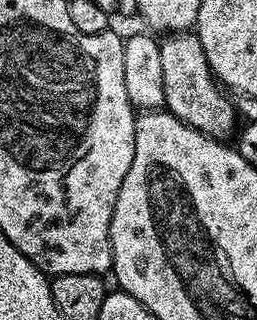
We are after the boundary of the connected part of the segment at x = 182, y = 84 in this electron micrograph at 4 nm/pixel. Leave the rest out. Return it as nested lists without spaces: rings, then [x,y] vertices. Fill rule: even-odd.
[[[196,31],[174,32],[161,40],[163,62],[163,94],[165,108],[179,118],[187,126],[199,130],[204,136],[211,136],[214,140],[228,141],[238,127],[239,113],[234,101],[224,96],[222,85],[213,71],[209,68],[207,54],[199,42]],[[197,56],[197,60],[189,60]],[[233,127],[234,132],[233,132]],[[233,132],[233,133],[232,133]]]

